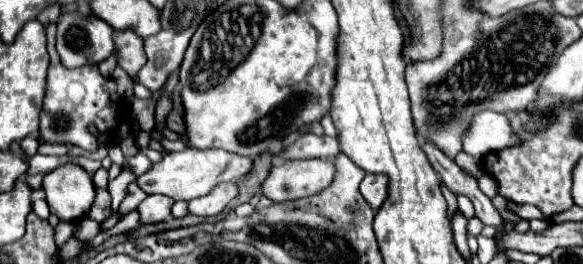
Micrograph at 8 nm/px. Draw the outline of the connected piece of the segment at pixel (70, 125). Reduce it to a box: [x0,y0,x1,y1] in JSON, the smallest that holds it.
[39,22,125,152]

